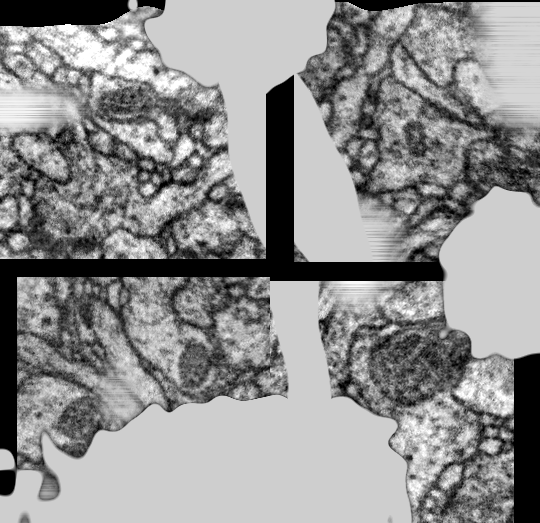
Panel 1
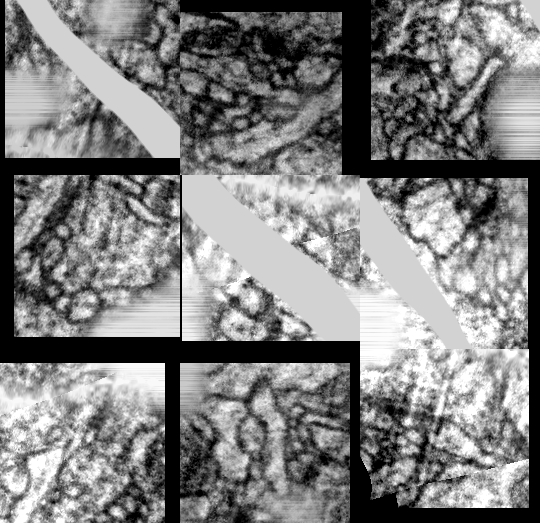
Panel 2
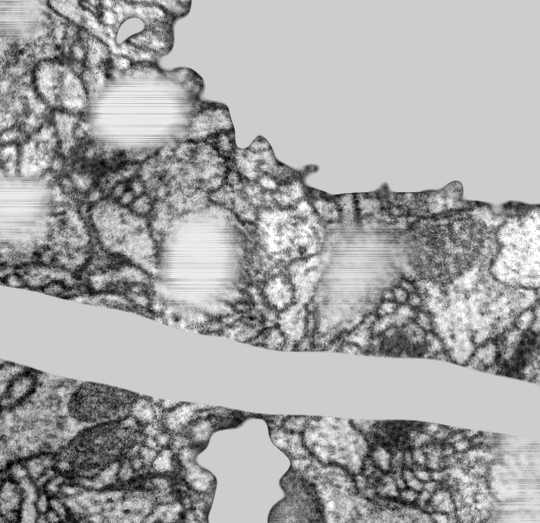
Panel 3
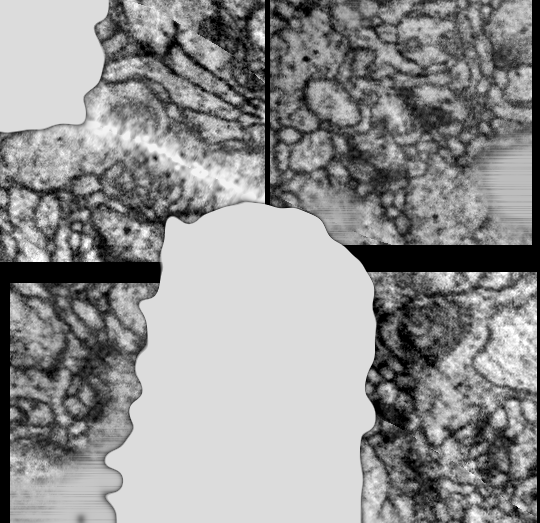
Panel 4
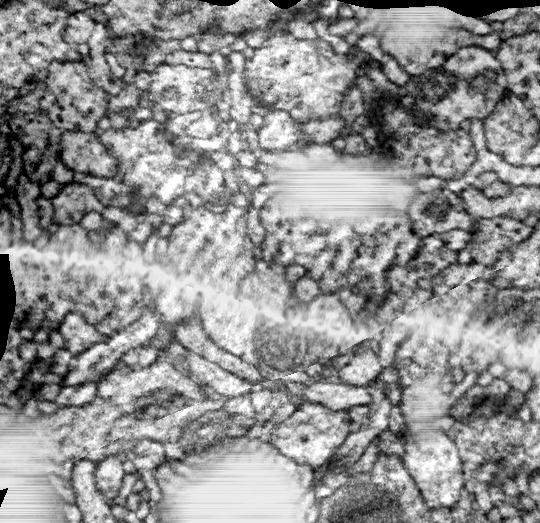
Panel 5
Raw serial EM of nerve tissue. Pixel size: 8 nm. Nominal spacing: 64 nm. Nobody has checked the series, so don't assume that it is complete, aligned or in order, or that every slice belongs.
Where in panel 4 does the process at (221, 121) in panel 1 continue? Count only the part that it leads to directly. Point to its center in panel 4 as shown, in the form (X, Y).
(526, 85)

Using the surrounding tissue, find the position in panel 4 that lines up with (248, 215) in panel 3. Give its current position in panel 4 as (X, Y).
(238, 8)

